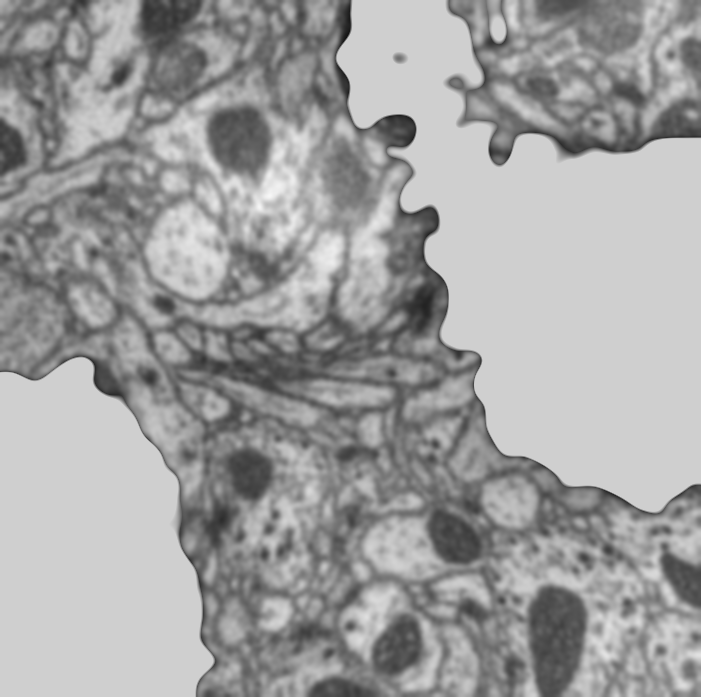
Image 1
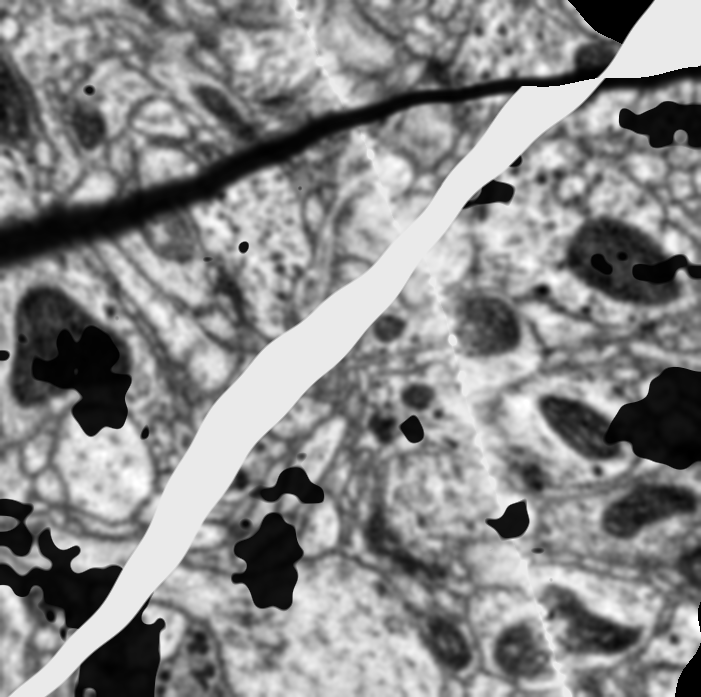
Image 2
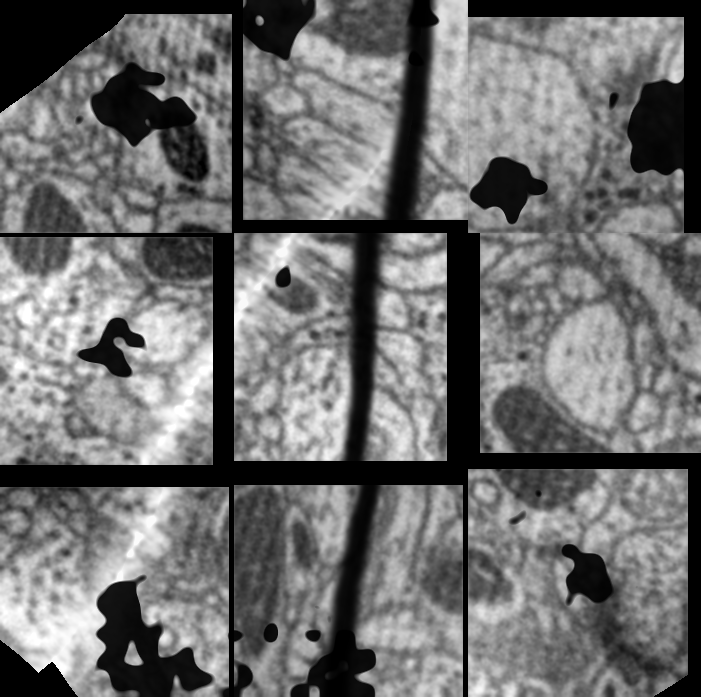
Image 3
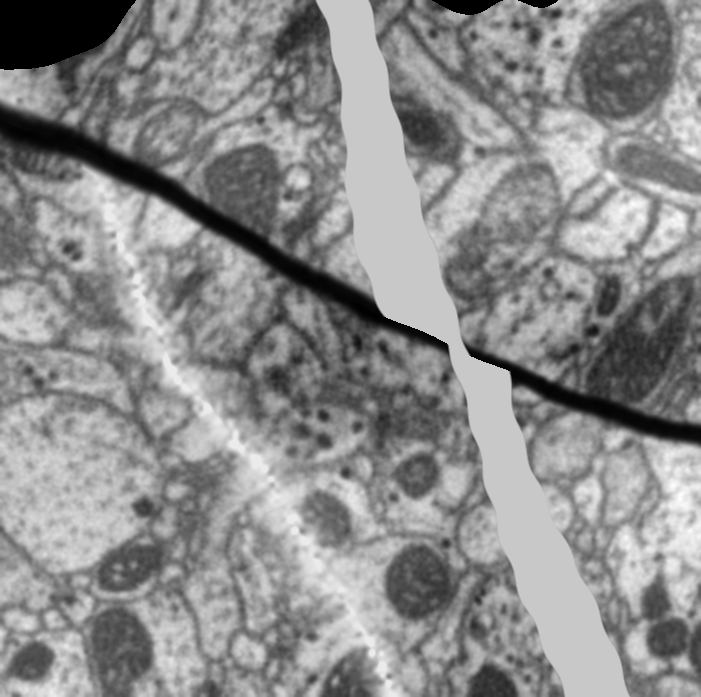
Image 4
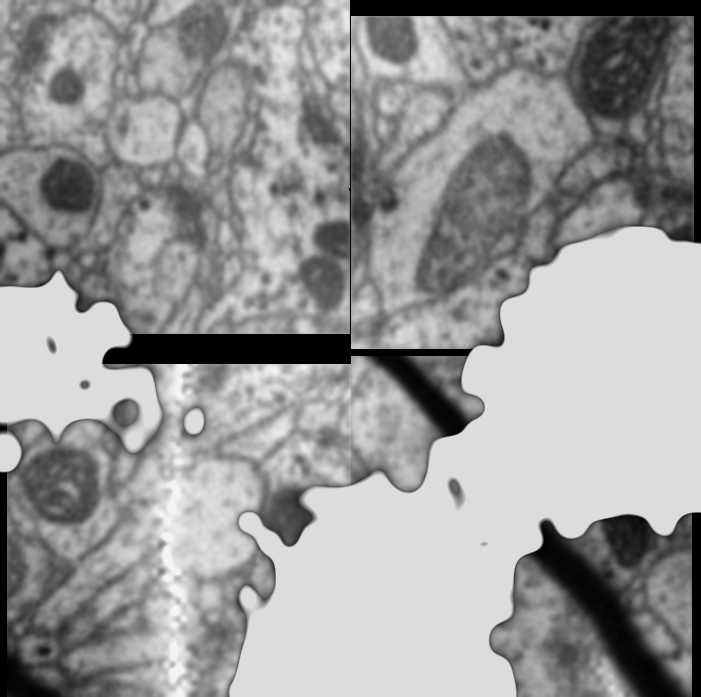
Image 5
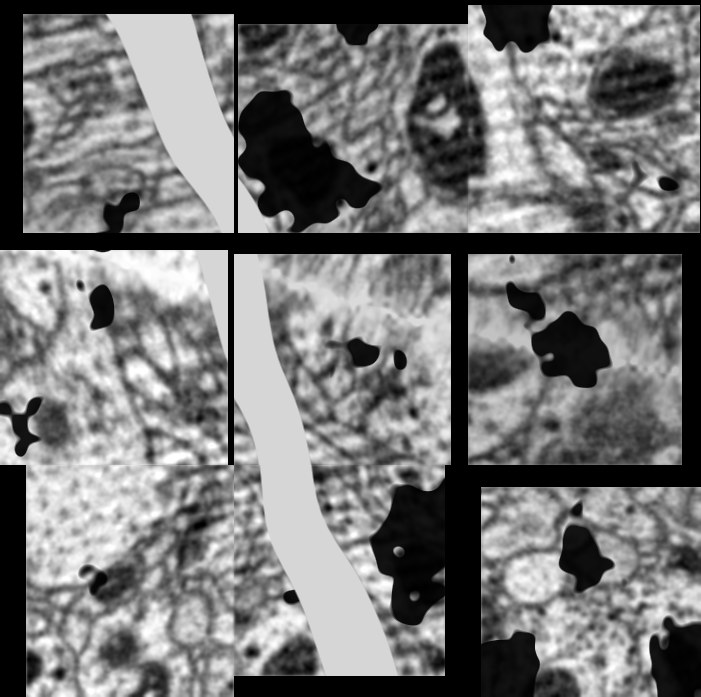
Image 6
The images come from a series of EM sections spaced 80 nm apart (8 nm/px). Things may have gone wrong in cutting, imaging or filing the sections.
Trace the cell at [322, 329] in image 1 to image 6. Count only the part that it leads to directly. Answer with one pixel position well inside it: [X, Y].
[340, 380]

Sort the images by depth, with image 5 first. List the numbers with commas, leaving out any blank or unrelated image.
5, 4, 3, 2, 6, 1

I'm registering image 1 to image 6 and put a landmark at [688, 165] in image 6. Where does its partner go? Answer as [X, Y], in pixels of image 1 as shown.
[638, 76]

